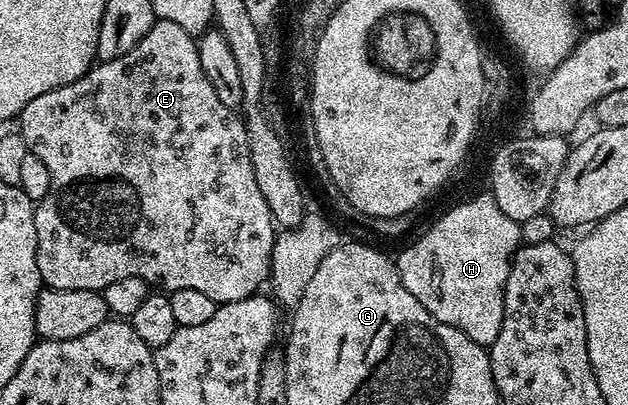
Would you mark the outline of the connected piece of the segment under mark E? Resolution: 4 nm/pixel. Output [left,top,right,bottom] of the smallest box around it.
[19,22,275,303]

